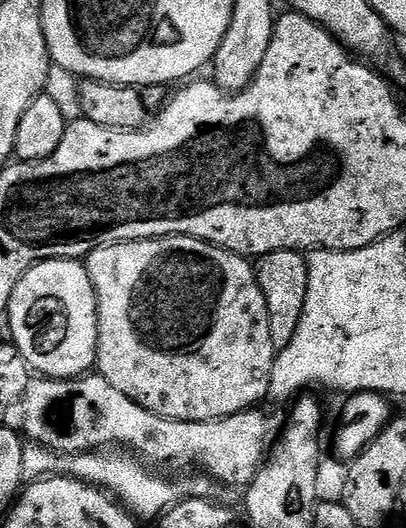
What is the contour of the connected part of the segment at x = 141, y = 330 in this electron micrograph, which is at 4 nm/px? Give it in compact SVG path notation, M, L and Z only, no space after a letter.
M162 236L159 240L122 240L118 244L101 244L93 248L86 257L88 277L96 291L96 309L98 310L98 346L96 347L95 371L114 386L122 390L126 398L138 402L146 410L162 418L181 420L182 422L210 422L247 412L255 408L267 397L270 390L270 378L274 370L277 348L274 338L270 338L270 318L266 310L266 298L258 286L255 267L237 252L220 248L198 238L189 236Z

